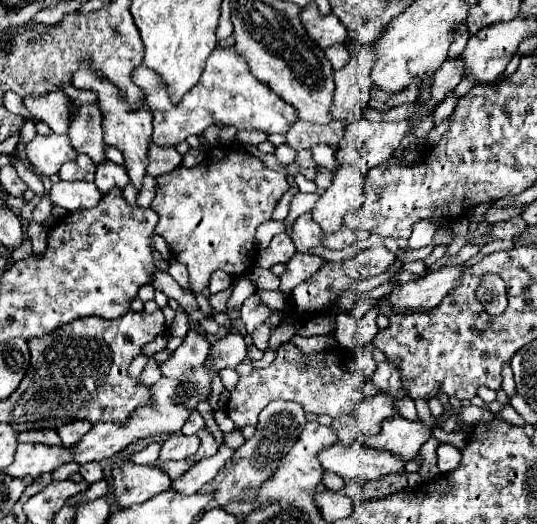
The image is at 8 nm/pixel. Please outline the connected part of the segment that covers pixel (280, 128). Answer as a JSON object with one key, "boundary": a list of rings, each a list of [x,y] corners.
{"boundary":[[[234,47],[212,51],[202,71],[200,83],[184,95],[180,105],[170,103],[168,93],[164,91],[164,83],[160,83],[160,75],[148,71],[148,67],[136,67],[132,73],[132,81],[144,91],[144,101],[154,115],[152,141],[160,147],[174,147],[186,141],[186,137],[190,135],[202,135],[212,123],[234,125],[236,129],[260,129],[264,133],[286,135],[288,129],[298,121],[296,109],[292,109],[276,93],[268,91],[264,83],[256,81],[248,67],[244,67],[244,59],[240,59],[240,55],[234,53]]]}

